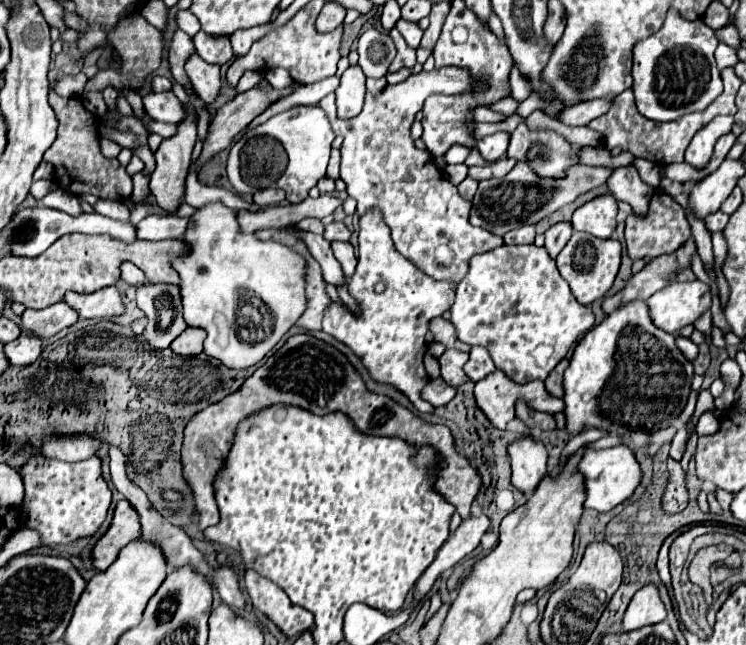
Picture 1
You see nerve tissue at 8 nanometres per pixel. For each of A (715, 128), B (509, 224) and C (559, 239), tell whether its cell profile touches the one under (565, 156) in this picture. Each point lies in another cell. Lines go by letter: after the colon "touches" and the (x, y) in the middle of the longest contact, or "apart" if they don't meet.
A: apart
B: touches (543, 175)
C: apart

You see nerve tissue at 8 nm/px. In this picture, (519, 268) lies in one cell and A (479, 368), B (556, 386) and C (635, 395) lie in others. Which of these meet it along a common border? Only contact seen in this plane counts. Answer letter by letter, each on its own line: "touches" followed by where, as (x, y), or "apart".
A: touches (488, 354)
B: touches (552, 369)
C: touches (587, 332)

